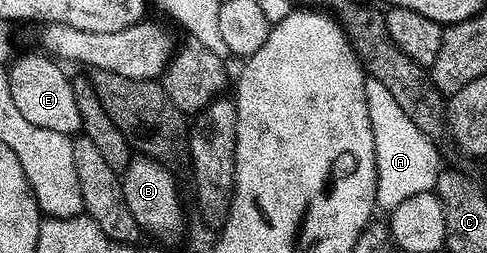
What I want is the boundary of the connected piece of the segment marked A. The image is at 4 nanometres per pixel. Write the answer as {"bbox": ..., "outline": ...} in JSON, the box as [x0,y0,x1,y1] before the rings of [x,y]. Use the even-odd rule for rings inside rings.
{"bbox":[365,79,442,210],"outline":[[[365,79],[366,110],[370,110],[370,130],[374,130],[374,158],[376,159],[376,207],[391,210],[414,194],[431,192],[442,170],[440,152],[435,148],[433,137],[427,136],[398,106],[397,100],[382,86],[382,82]]]}

